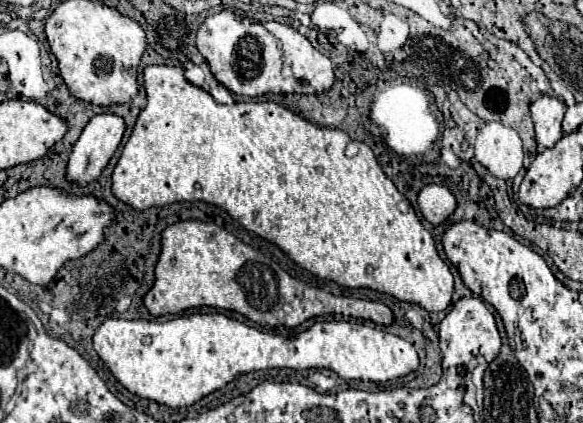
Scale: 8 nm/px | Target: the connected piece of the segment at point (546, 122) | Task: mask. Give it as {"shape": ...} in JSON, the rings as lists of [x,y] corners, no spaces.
{"shape":[[[541,95],[531,103],[531,119],[535,123],[535,139],[539,149],[553,147],[561,137],[561,121],[565,113],[565,103],[557,97]]]}

